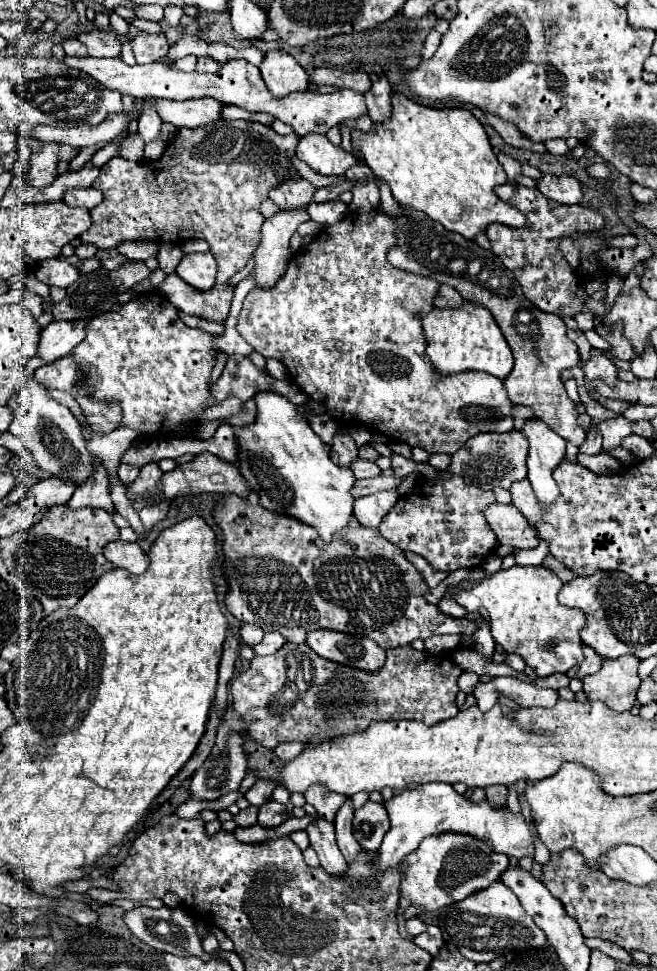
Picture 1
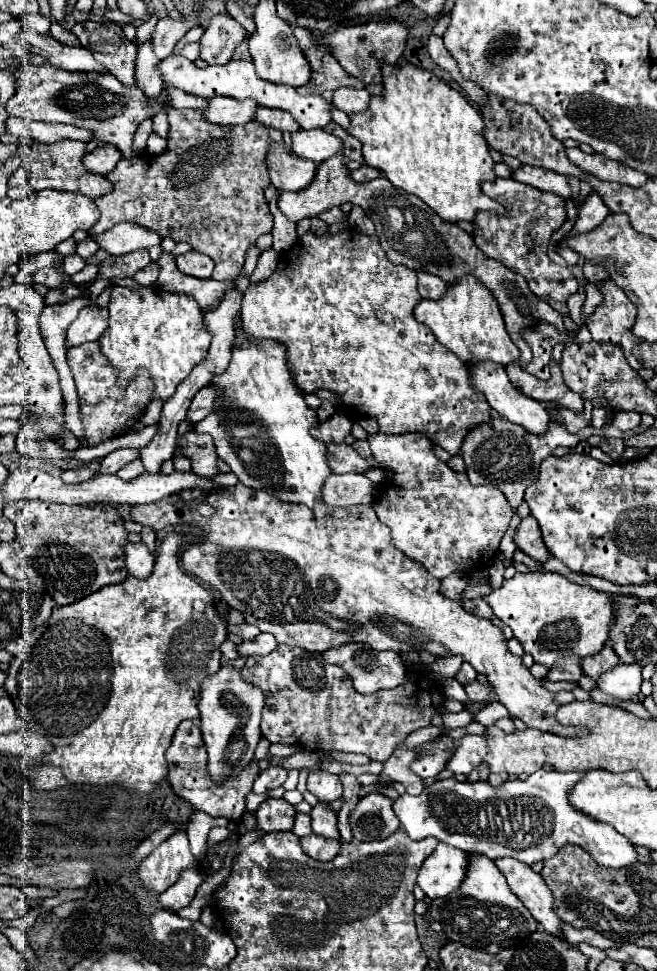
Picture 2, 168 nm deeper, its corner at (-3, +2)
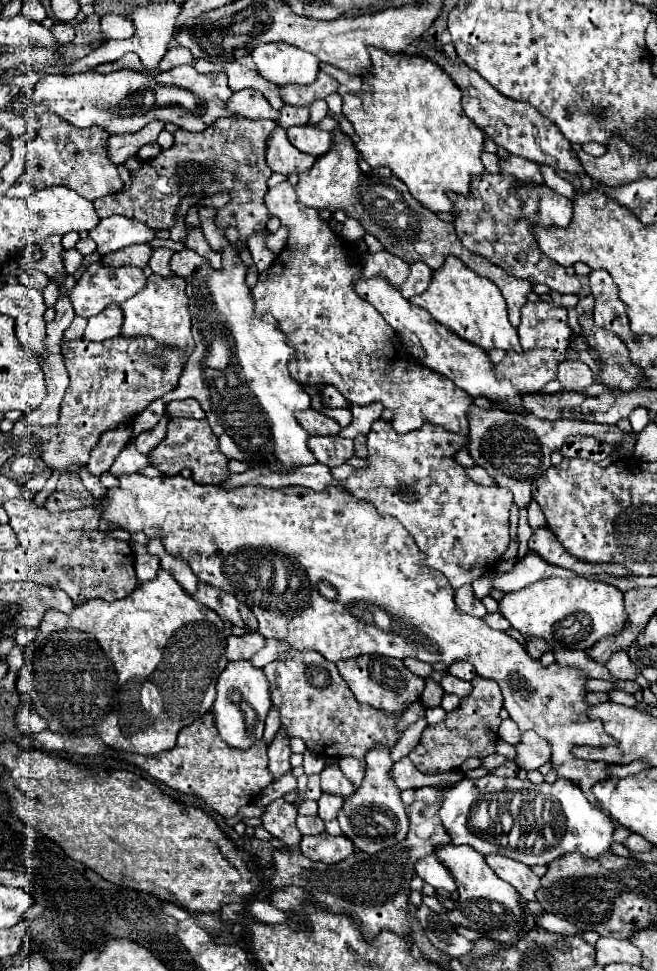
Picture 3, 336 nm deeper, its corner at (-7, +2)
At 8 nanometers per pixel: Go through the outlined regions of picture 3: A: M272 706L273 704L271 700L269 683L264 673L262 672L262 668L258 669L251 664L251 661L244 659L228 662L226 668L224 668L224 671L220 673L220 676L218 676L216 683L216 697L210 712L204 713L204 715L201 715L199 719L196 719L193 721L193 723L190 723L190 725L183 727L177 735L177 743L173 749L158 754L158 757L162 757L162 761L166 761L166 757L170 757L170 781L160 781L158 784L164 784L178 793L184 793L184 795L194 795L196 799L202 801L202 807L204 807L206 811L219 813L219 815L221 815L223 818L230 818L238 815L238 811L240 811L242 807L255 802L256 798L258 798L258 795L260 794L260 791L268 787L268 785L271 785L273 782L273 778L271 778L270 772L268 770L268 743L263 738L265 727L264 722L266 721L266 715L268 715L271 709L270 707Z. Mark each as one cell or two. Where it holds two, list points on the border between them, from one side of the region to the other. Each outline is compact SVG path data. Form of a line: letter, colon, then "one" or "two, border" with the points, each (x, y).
A: two, border (211, 711), (214, 728), (227, 744), (236, 748), (247, 749), (255, 741), (262, 739)

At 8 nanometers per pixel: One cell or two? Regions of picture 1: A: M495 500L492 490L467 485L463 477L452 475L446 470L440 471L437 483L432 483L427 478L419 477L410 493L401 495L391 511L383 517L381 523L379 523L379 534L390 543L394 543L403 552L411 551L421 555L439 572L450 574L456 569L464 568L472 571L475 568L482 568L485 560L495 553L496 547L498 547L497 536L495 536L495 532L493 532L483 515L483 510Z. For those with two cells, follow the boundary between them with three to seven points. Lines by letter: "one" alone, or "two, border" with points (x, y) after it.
A: one

